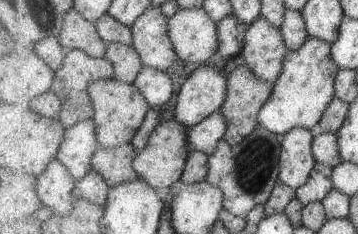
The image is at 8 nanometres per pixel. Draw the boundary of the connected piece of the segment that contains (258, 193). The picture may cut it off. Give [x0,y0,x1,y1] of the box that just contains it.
[206,127,284,216]

